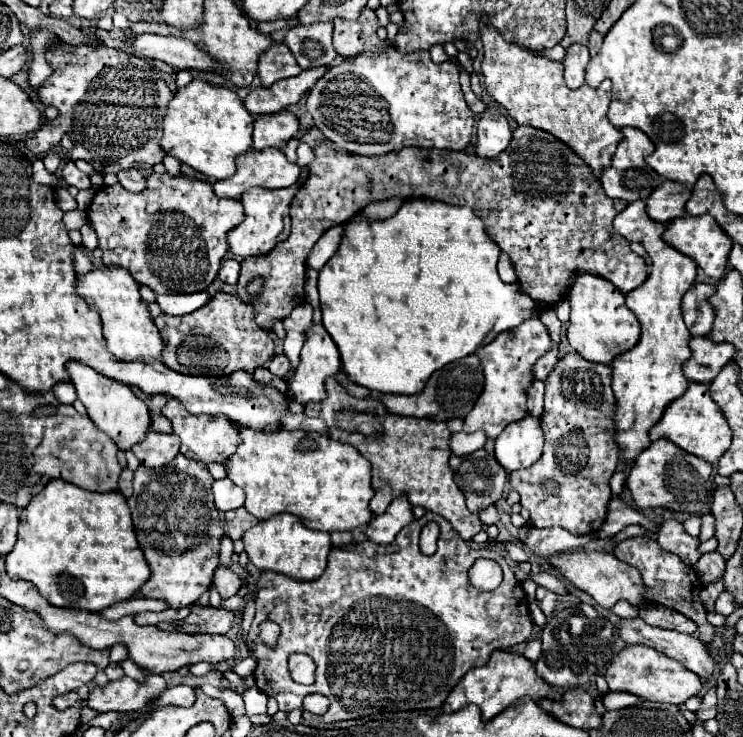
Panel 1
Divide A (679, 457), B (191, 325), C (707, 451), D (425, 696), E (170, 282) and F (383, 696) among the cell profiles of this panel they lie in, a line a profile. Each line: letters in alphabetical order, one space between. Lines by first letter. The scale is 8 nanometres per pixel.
A
B
C
D F
E

